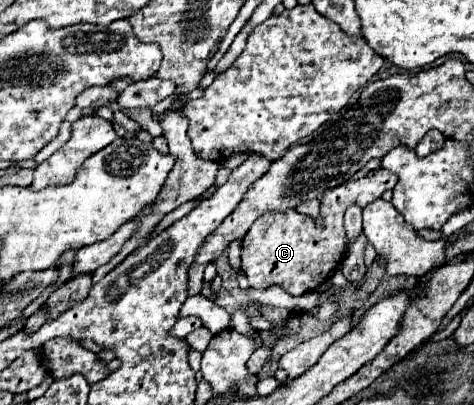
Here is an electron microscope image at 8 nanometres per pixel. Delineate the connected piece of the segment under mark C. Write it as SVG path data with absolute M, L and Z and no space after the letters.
M380 168L374 172L374 176L366 176L362 180L348 180L340 188L324 192L320 208L324 228L318 228L310 216L296 210L260 216L242 240L242 272L248 276L248 280L252 280L252 288L266 288L276 284L282 286L286 292L300 296L326 282L332 276L334 268L342 262L346 252L346 234L342 222L346 208L353 204L364 208L368 202L380 198L386 190L392 190L396 182L396 174Z

